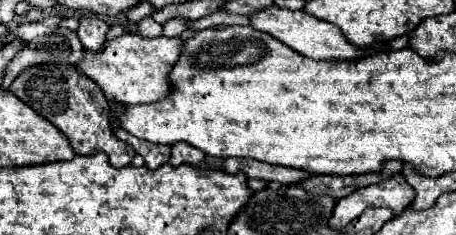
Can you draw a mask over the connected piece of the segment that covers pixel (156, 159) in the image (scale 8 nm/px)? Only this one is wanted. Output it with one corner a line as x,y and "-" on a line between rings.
120,126
116,130
116,136
122,142
128,142
146,160
146,166
150,170
156,170
158,166
162,166
162,164
166,164
170,160
170,146
166,146
166,144
152,144
148,140
140,140
140,138
124,132

